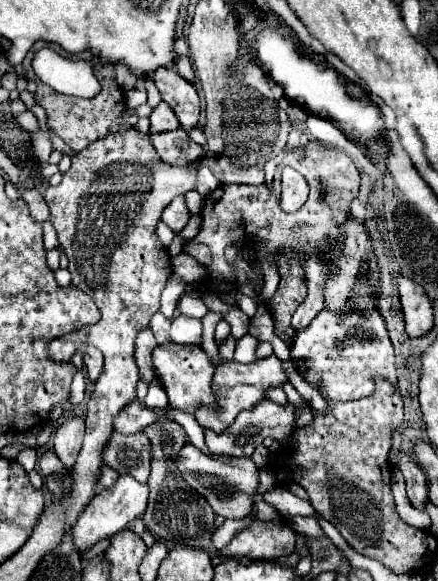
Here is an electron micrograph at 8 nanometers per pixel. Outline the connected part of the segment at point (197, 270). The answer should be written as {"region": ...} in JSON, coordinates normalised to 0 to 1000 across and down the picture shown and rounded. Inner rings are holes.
{"region":[[[409,435],[390,442],[390,456],[395,456],[395,470],[404,470],[422,487],[450,487],[468,477],[468,460],[459,460],[459,453],[436,446],[427,435]]]}

